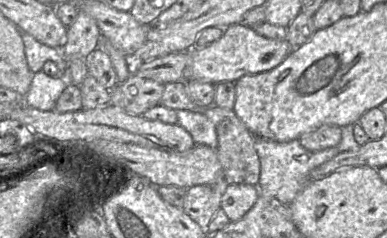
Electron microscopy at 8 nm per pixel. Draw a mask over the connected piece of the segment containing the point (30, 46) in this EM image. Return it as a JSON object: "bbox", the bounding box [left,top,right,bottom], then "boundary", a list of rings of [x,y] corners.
{"bbox":[19,30,68,78],"boundary":[[[19,30],[24,43],[24,51],[29,69],[35,73],[42,70],[45,62],[55,62],[60,74],[66,78],[68,63],[62,54],[62,48],[53,48],[36,40],[30,34]]]}

